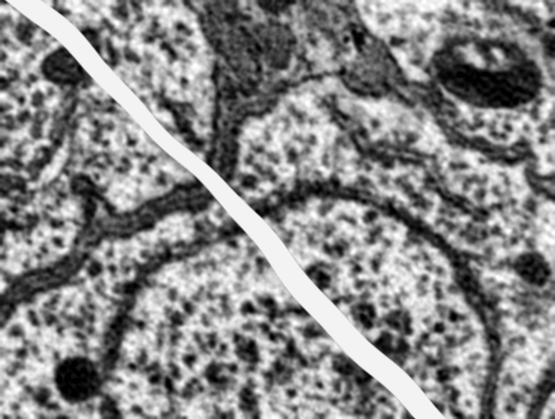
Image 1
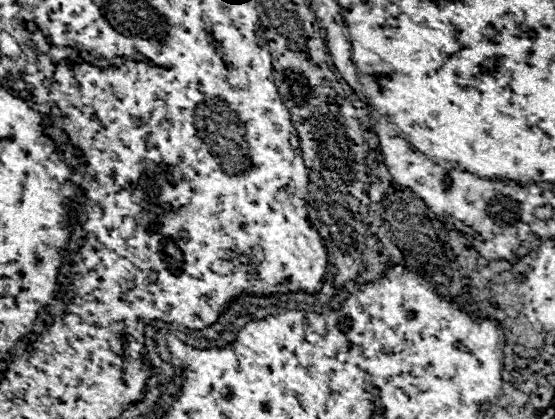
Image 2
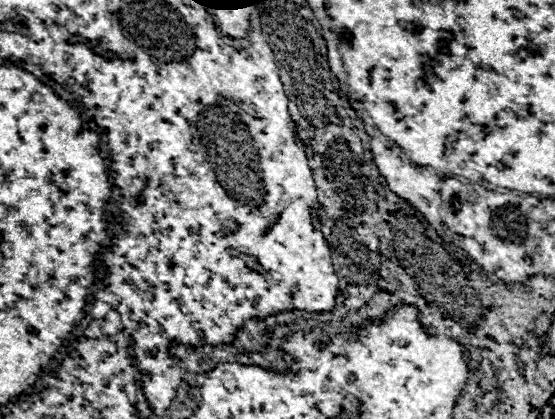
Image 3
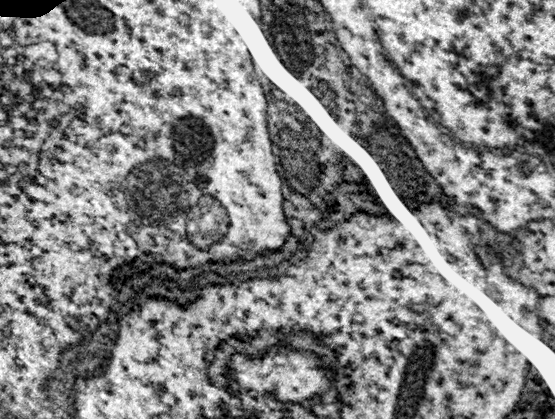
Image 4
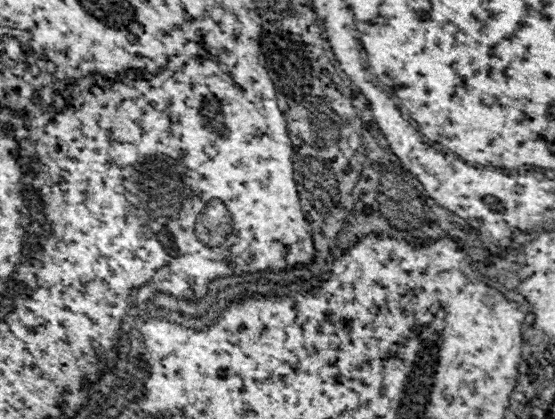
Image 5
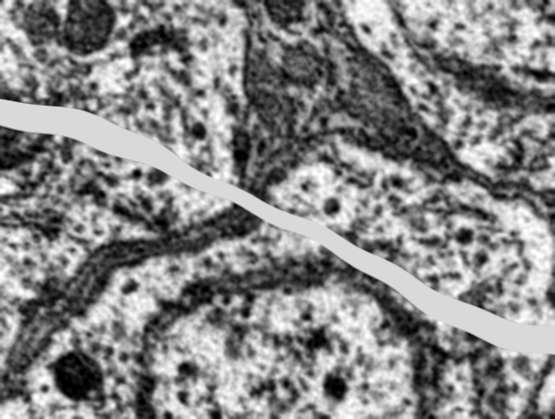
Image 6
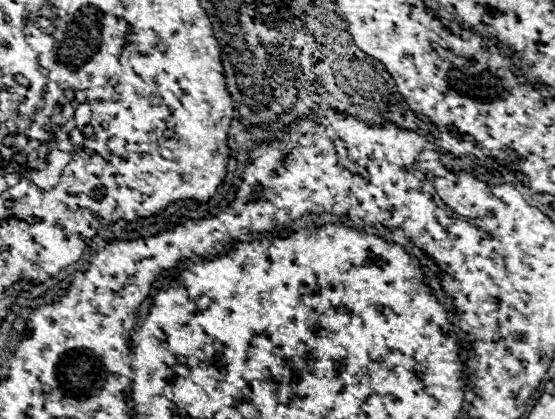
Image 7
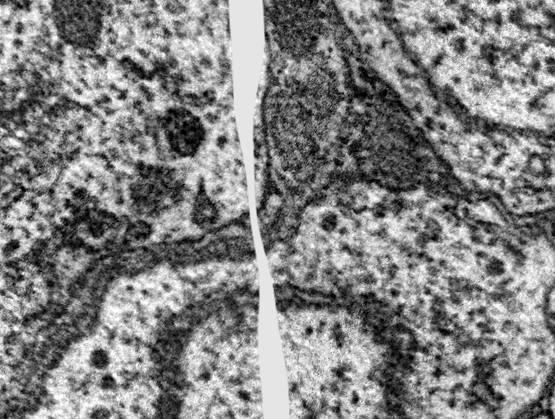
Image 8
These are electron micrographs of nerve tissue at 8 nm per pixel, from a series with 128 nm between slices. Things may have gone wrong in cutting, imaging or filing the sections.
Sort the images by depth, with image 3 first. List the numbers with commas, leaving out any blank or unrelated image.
3, 2, 5, 4, 8, 6, 7, 1

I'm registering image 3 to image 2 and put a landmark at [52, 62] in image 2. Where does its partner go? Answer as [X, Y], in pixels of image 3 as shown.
[52, 62]

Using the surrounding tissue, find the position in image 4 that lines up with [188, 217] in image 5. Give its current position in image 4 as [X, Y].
[183, 221]

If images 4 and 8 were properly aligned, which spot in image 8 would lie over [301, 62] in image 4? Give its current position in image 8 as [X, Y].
[308, 66]

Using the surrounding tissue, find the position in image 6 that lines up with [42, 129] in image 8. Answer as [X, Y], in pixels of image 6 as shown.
[44, 144]

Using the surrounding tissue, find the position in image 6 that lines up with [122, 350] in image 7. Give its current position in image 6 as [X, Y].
[120, 355]

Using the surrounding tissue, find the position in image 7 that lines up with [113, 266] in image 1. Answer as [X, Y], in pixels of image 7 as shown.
[120, 258]

